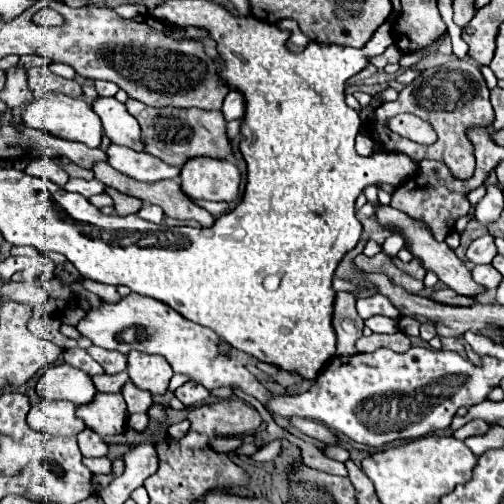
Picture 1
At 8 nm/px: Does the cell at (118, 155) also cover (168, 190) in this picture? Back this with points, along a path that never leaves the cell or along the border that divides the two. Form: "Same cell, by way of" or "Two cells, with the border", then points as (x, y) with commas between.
Two cells, with the border (107, 161), (119, 173), (125, 174), (135, 181), (152, 183), (178, 178)

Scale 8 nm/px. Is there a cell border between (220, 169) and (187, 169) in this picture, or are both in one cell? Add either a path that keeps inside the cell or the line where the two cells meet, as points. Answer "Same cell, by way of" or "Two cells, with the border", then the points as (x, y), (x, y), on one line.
Same cell, by way of (203, 170)

